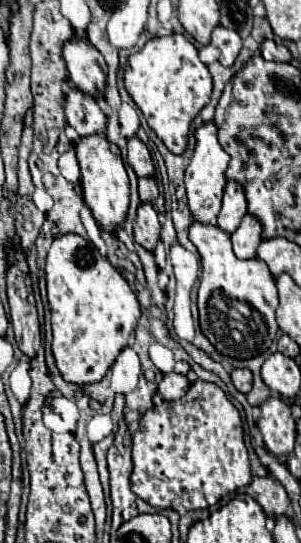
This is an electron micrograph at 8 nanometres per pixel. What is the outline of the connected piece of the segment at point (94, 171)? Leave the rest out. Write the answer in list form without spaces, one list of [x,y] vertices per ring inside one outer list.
[[[90,134],[90,136],[78,138],[78,142],[74,144],[74,150],[76,150],[78,166],[80,166],[80,186],[82,186],[84,202],[92,210],[102,230],[114,232],[124,222],[128,202],[130,202],[128,174],[122,162],[120,148],[112,144],[104,134]]]

